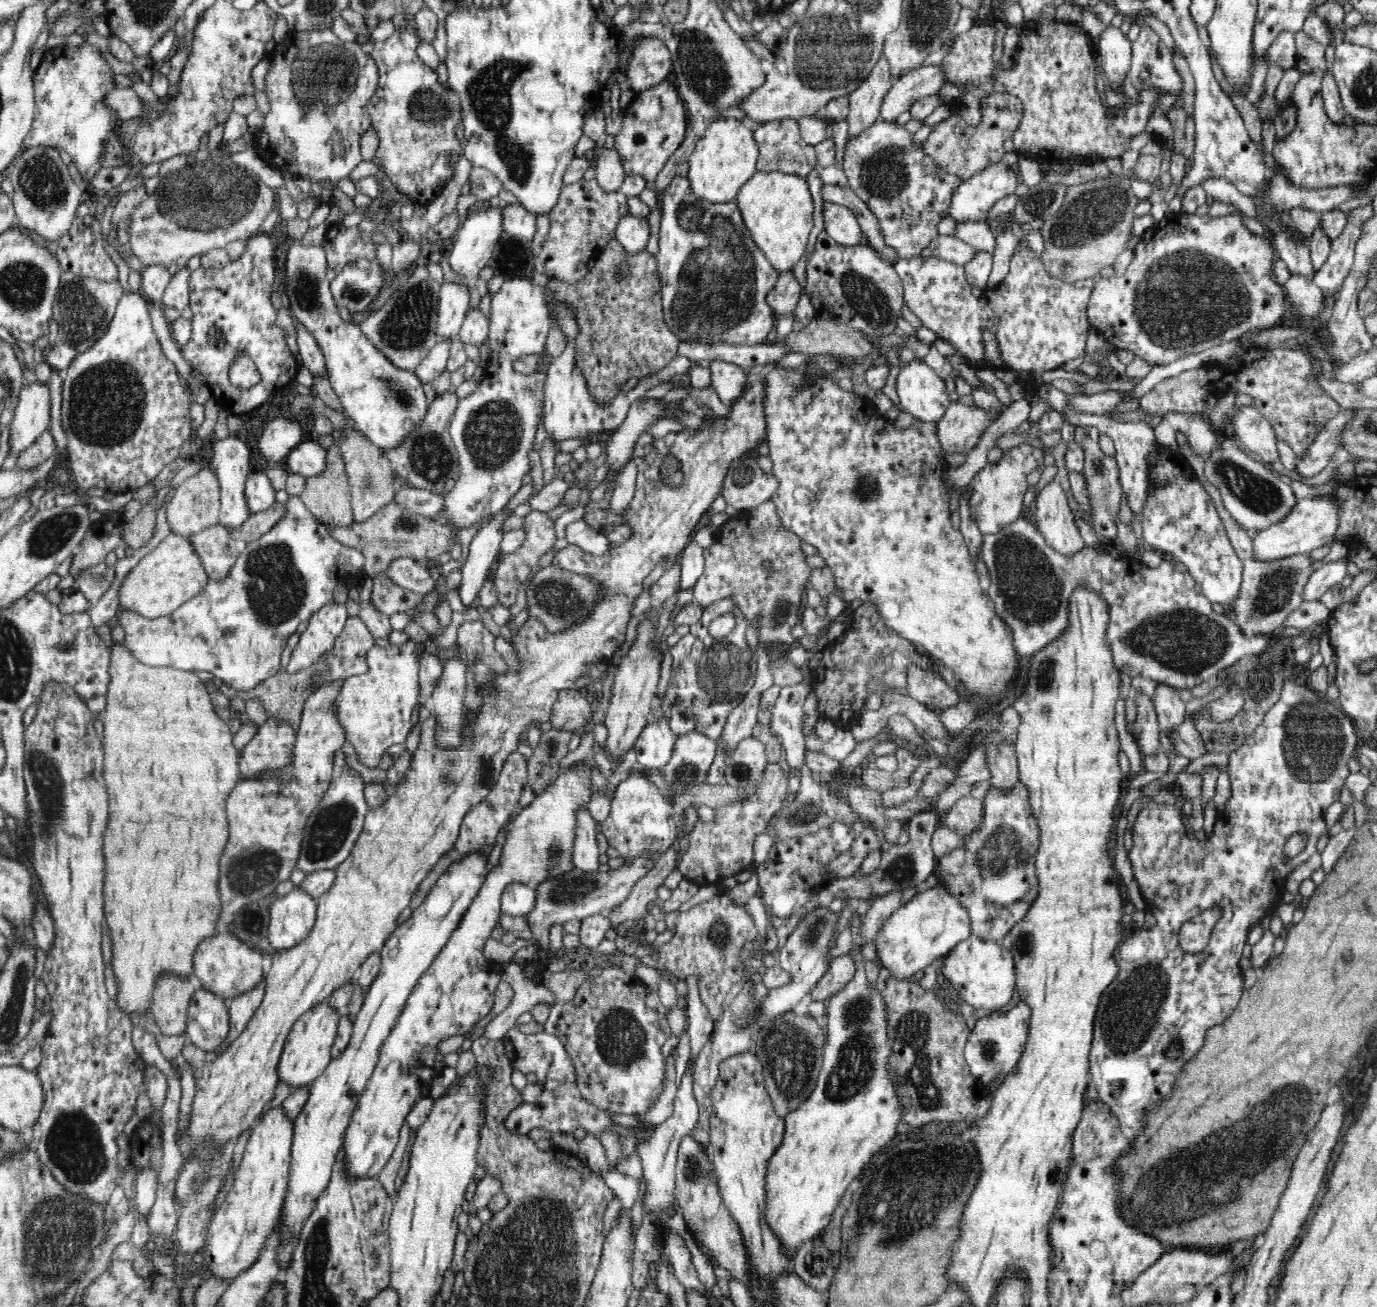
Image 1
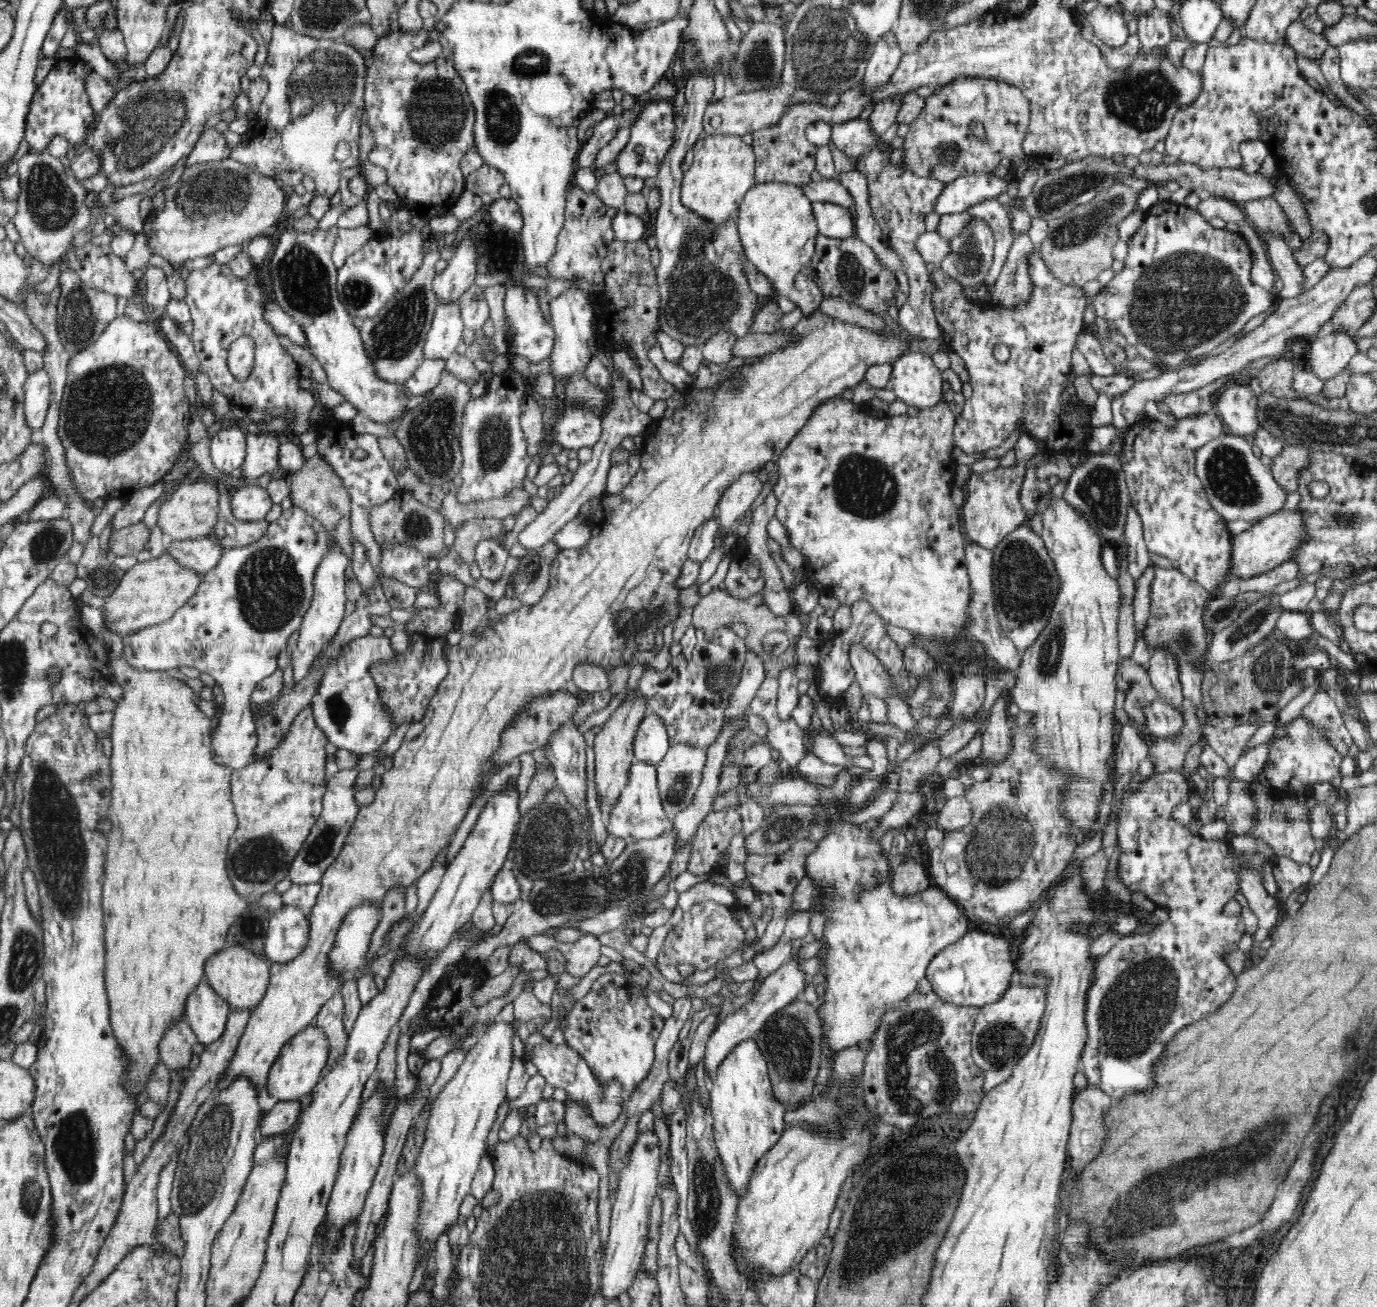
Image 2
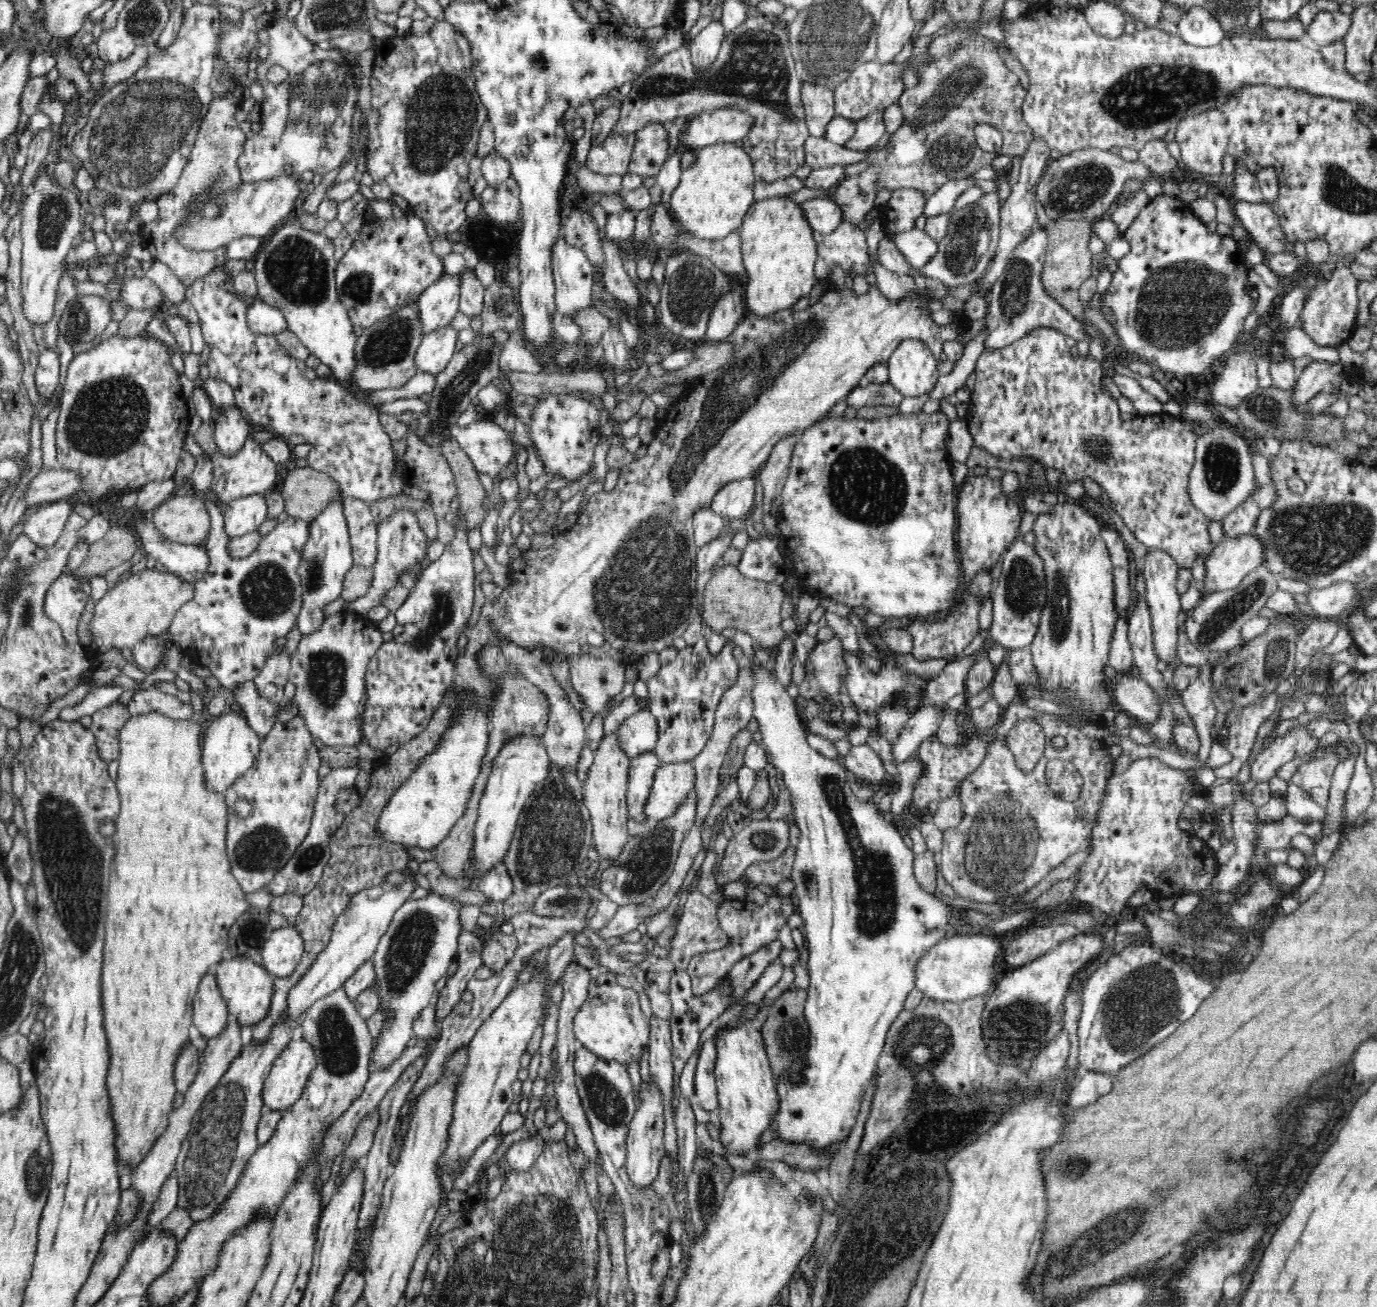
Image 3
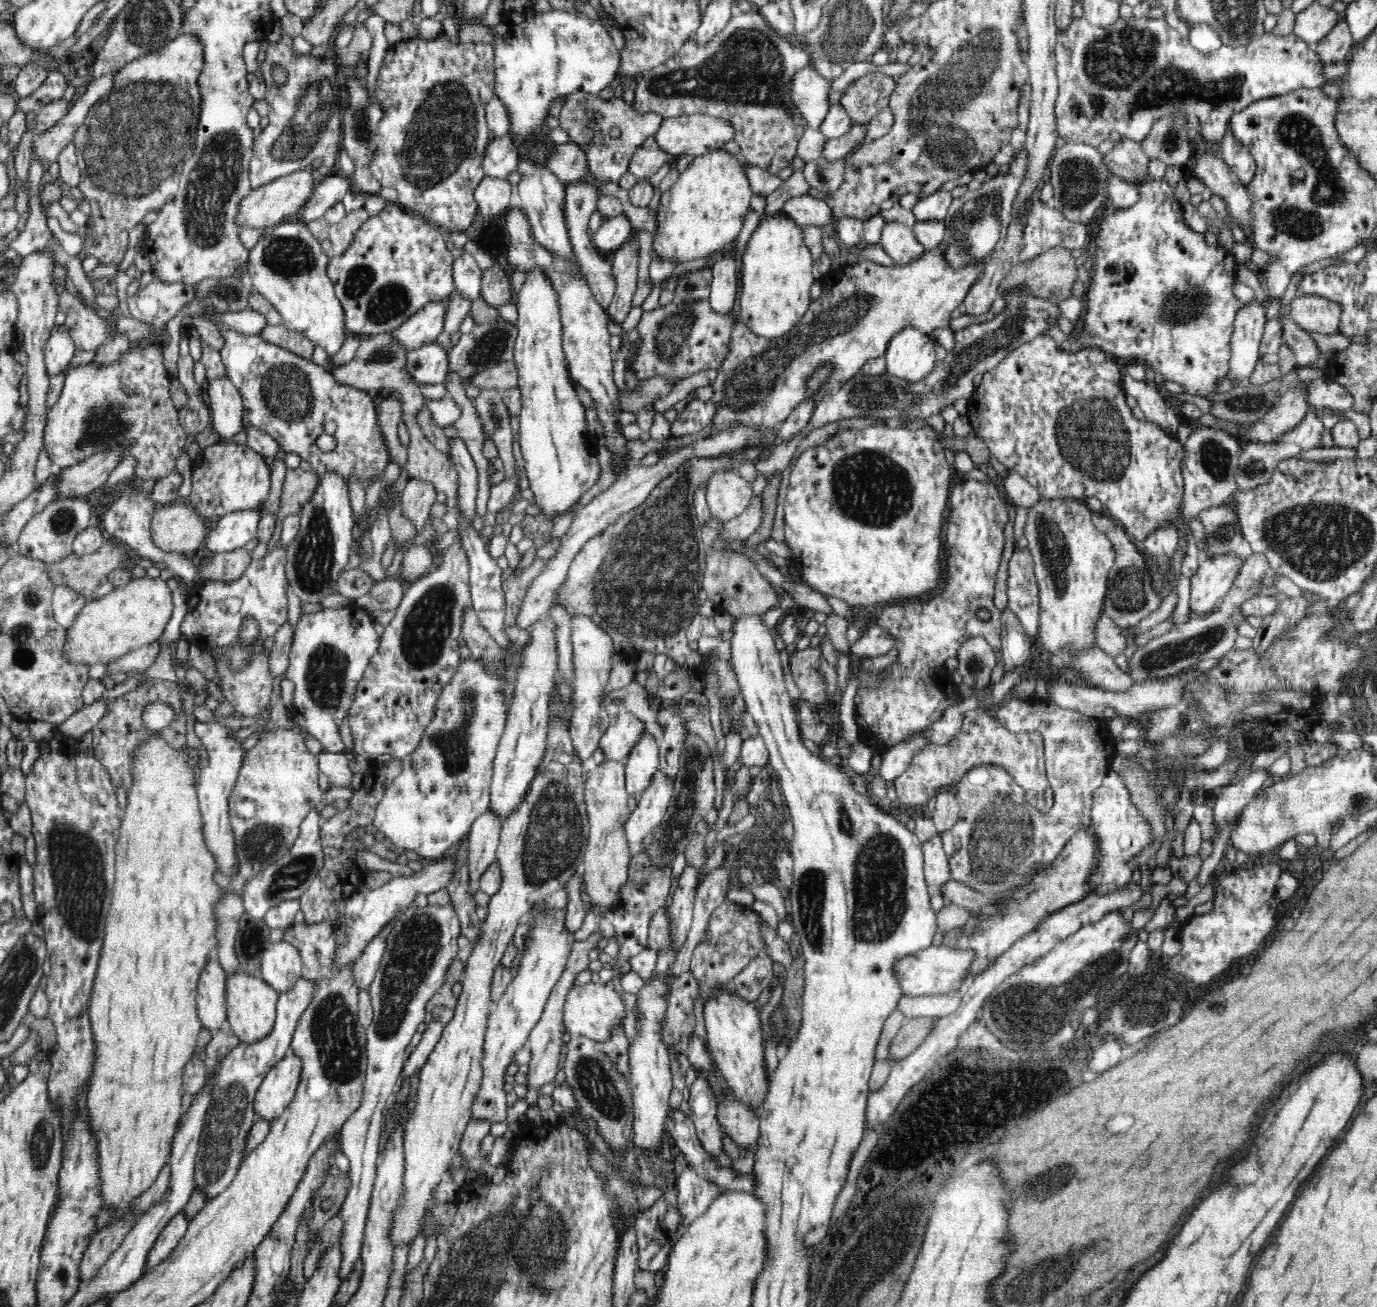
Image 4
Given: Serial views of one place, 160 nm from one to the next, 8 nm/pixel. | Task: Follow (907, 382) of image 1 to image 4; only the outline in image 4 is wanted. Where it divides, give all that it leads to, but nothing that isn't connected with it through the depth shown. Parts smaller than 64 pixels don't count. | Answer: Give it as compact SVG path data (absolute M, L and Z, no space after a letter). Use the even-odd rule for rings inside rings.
M917 328L900 330L886 348L887 373L908 382L926 378L937 362L936 346L932 337Z

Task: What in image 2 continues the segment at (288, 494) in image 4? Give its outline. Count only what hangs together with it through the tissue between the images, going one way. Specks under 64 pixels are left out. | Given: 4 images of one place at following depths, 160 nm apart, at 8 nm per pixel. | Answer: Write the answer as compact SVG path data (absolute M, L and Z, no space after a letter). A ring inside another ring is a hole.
M316 455L308 460L299 472L290 474L288 482L291 489L289 496L292 500L292 505L302 508L307 514L316 518L332 537L336 537L336 543L340 545L340 549L348 557L348 566L344 570L345 581L353 581L355 579L351 561L354 540L351 532L351 510L353 505L343 481L326 460Z

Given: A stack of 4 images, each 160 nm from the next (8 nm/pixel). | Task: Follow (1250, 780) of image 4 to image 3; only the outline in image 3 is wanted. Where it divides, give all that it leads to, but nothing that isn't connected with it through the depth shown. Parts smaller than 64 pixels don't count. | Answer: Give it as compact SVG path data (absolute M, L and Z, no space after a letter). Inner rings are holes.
M1296 726L1284 736L1277 737L1251 764L1251 778L1257 783L1269 782L1283 764L1303 754L1314 752L1320 744L1306 726Z

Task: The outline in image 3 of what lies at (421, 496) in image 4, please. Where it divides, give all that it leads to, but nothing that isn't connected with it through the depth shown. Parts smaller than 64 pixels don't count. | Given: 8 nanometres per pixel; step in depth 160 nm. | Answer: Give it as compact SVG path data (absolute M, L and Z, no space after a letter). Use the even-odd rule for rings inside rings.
M399 511L392 517L386 518L377 526L377 559L373 565L373 579L368 594L358 600L347 602L347 610L358 617L367 617L373 609L381 604L381 601L386 597L386 592L392 586L396 586L400 574L406 574L412 566L420 564L420 560L426 558L429 544L414 513Z

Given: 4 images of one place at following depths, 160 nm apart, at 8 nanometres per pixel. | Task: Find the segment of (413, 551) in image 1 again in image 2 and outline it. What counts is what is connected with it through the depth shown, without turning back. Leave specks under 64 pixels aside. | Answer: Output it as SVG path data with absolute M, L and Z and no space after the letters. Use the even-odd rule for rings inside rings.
M407 491L398 492L392 500L372 507L370 512L370 530L380 547L392 545L408 545L428 560L440 558L445 552L444 529L445 519L438 513L420 504Z

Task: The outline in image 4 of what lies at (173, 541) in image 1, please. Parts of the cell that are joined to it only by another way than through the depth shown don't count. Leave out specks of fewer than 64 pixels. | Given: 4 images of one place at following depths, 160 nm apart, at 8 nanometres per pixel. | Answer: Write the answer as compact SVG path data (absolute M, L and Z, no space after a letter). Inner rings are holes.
M148 576L132 579L100 600L84 606L74 624L66 629L64 657L72 663L88 666L114 662L124 654L158 640L172 616L172 610L172 592L166 581Z

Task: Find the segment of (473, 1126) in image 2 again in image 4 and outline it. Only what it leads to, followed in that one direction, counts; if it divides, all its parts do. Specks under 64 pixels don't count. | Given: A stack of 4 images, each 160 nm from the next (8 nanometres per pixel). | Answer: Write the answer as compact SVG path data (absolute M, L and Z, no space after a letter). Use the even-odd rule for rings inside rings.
M566 909L548 912L550 915L538 915L533 918L533 929L526 934L526 950L520 962L520 970L514 973L513 982L506 988L498 1003L492 1005L483 1042L482 1082L480 1090L471 1108L471 1118L488 1122L504 1122L507 1118L506 1068L512 1064L514 1055L527 1044L528 1036L540 1021L548 996L560 981L572 952L574 934L565 929Z

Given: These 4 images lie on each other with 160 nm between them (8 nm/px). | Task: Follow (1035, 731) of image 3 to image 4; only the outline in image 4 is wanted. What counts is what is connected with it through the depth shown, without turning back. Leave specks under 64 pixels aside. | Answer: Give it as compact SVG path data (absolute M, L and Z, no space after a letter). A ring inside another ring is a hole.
M969 709L964 714L962 726L948 745L929 744L912 756L910 766L903 772L899 781L894 782L899 802L904 805L921 804L926 806L941 789L953 787L968 770L982 765L1002 765L1017 785L1025 790L1026 800L1038 811L1045 813L1052 808L1053 790L1049 788L1045 769L1045 745L1038 733L1013 733L1004 728L987 711Z

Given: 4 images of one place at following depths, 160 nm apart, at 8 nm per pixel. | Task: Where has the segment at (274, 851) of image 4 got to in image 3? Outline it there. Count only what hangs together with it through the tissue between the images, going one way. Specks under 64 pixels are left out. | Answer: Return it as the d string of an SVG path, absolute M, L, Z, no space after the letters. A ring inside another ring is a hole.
M300 714L296 715L292 720L283 723L276 723L272 726L272 730L266 734L265 737L262 738L262 742L260 744L260 751L257 754L256 762L252 768L243 772L226 790L224 801L226 801L226 805L228 805L228 809L230 809L230 816L228 816L228 824L227 824L227 832L226 832L226 850L227 857L229 858L229 863L231 864L231 873L234 875L234 878L239 882L241 889L245 893L256 892L257 890L264 889L264 886L268 884L282 870L284 864L294 856L296 850L298 850L298 846L302 844L302 841L306 838L310 828L310 822L312 820L312 814L314 814L314 804L319 793L320 786L320 778L318 777L319 768L322 764L322 758L320 758L319 750L314 746L314 736L312 736L312 732L310 729L306 727L304 724L304 719L300 717ZM236 800L248 800L250 804L252 804L252 812L246 816L246 818L238 818L236 814L234 814L234 808L230 808L230 804L234 804Z

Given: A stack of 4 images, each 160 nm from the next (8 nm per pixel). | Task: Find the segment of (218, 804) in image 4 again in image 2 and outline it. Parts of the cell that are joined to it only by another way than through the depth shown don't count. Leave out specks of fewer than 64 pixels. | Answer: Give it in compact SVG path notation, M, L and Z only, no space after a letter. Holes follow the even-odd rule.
M292 506L292 508L284 510L278 520L274 520L274 522L269 524L267 532L257 542L244 547L223 548L222 556L220 556L218 564L216 564L210 572L206 572L206 574L202 576L194 597L190 598L188 602L186 602L184 606L182 606L174 616L172 616L171 619L144 627L140 630L132 631L130 634L123 636L122 656L124 656L126 661L128 661L128 664L133 667L142 670L165 671L170 670L170 668L190 666L190 668L198 668L200 672L206 672L214 678L216 684L218 684L223 690L225 701L218 725L212 732L212 753L214 753L214 761L230 767L234 772L238 769L244 768L247 764L254 762L253 751L256 750L256 746L258 746L257 730L255 727L254 714L252 713L252 704L250 703L251 694L256 688L258 682L264 680L267 676L270 676L270 674L274 674L274 670L278 668L278 665L276 664L278 653L282 648L286 648L288 638L290 638L290 636L300 628L301 622L304 619L306 612L310 609L313 595L315 594L314 574L316 574L316 568L320 566L322 558L324 558L330 550L329 533L324 529L324 526L316 518L307 514L302 508Z

